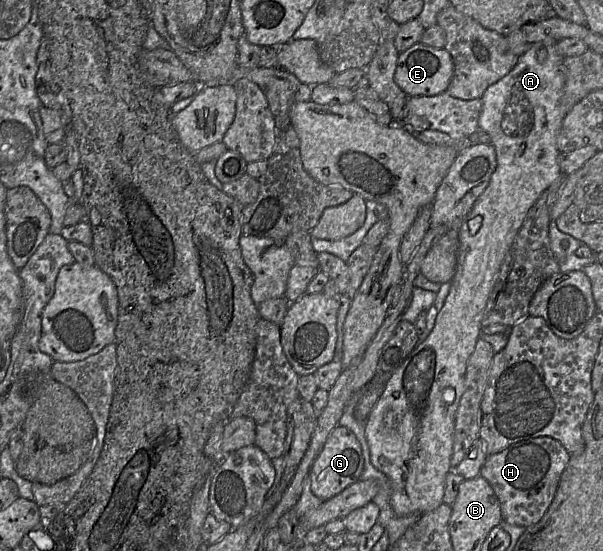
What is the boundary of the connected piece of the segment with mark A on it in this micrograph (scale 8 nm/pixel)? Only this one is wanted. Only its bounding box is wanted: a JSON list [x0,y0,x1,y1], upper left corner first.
[365,42,565,516]

